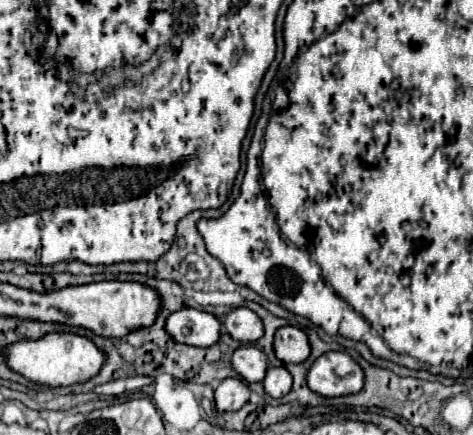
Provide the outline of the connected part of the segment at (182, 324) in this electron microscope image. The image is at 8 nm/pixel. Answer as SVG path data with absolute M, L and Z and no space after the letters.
M186 307L168 317L166 329L180 343L194 347L212 347L220 339L222 323L208 311Z

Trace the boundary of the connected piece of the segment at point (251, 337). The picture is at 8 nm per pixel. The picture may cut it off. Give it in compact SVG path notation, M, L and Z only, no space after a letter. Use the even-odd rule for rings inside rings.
M238 307L234 309L226 319L224 319L224 329L238 341L246 343L256 343L264 335L264 325L260 317L248 309L248 307Z

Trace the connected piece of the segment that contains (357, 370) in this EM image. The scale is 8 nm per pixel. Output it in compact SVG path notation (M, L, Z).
M328 351L308 371L308 387L324 397L352 395L364 387L362 367L344 351Z

